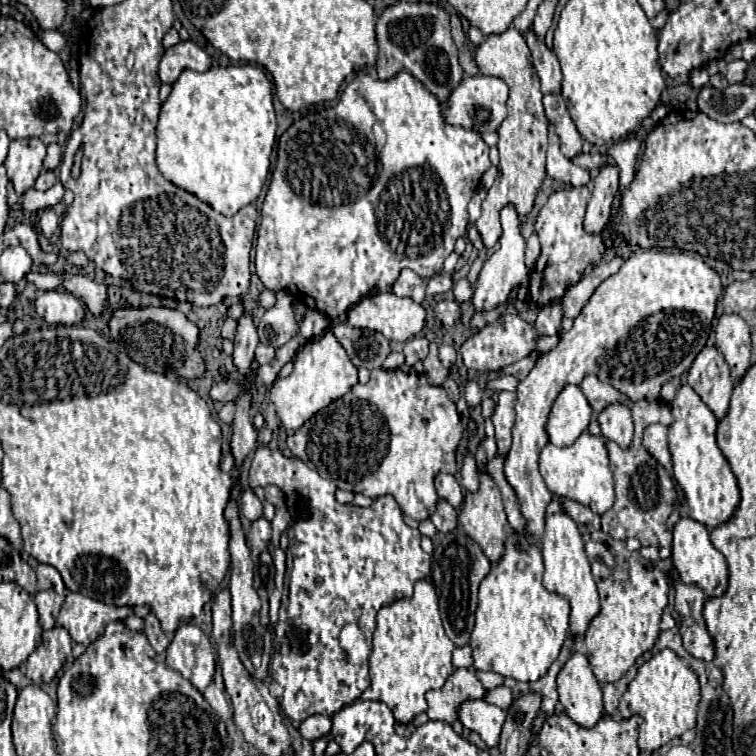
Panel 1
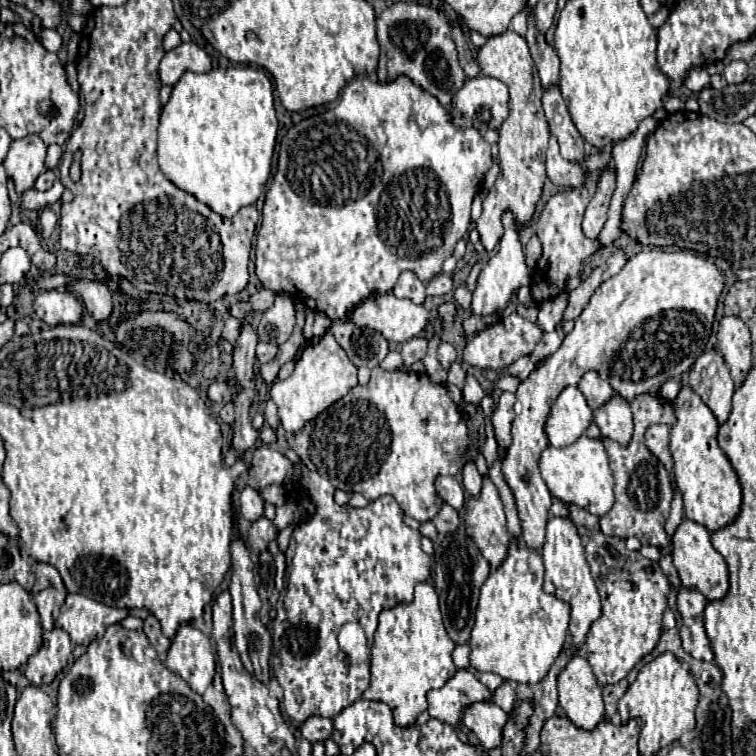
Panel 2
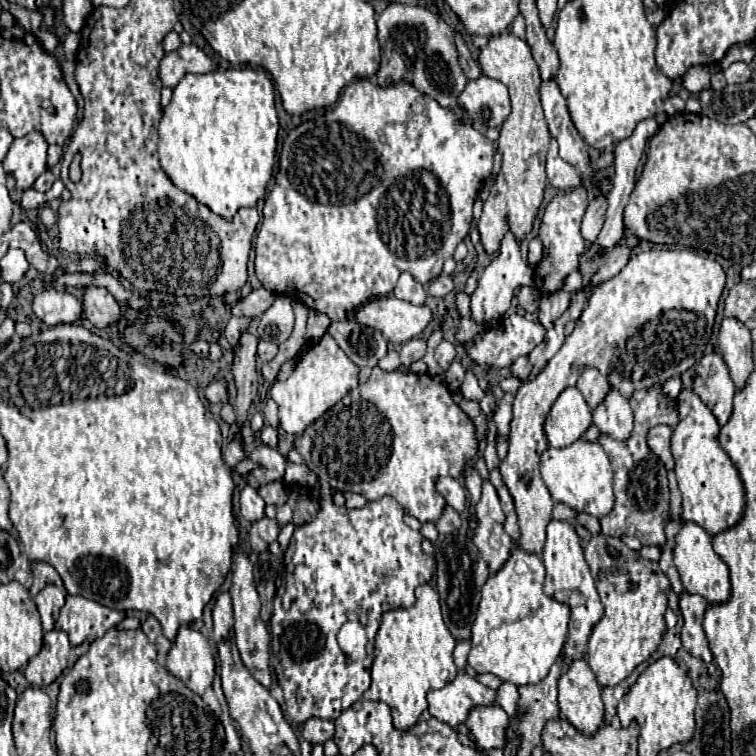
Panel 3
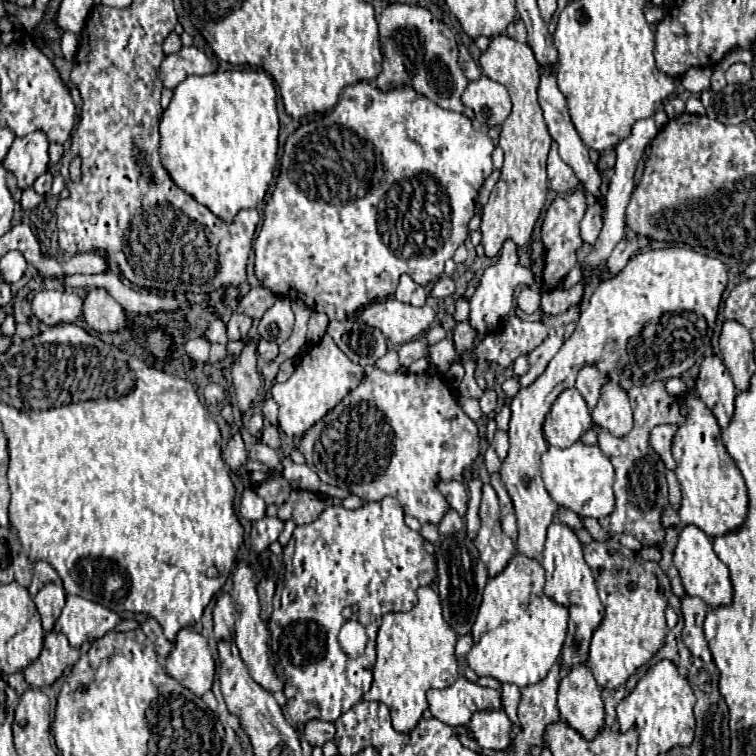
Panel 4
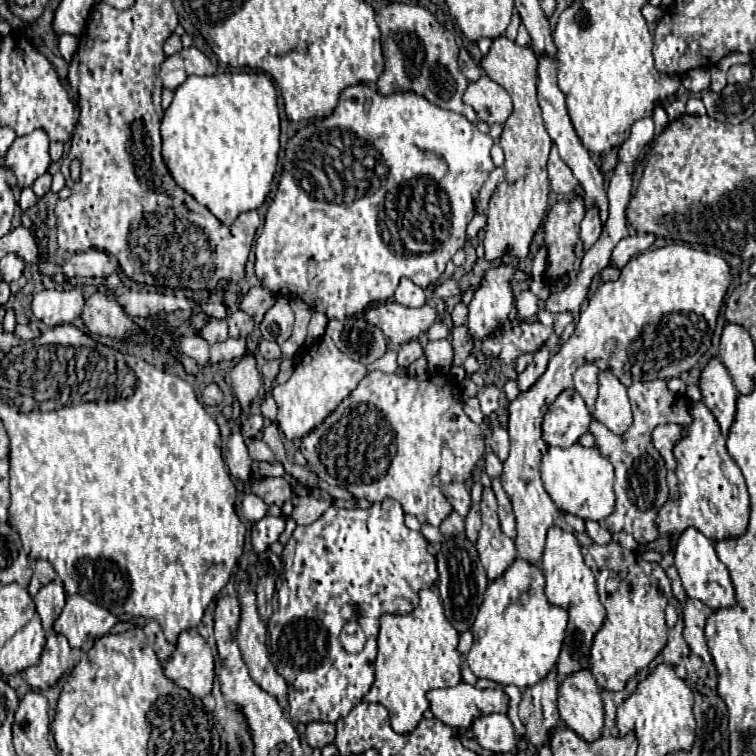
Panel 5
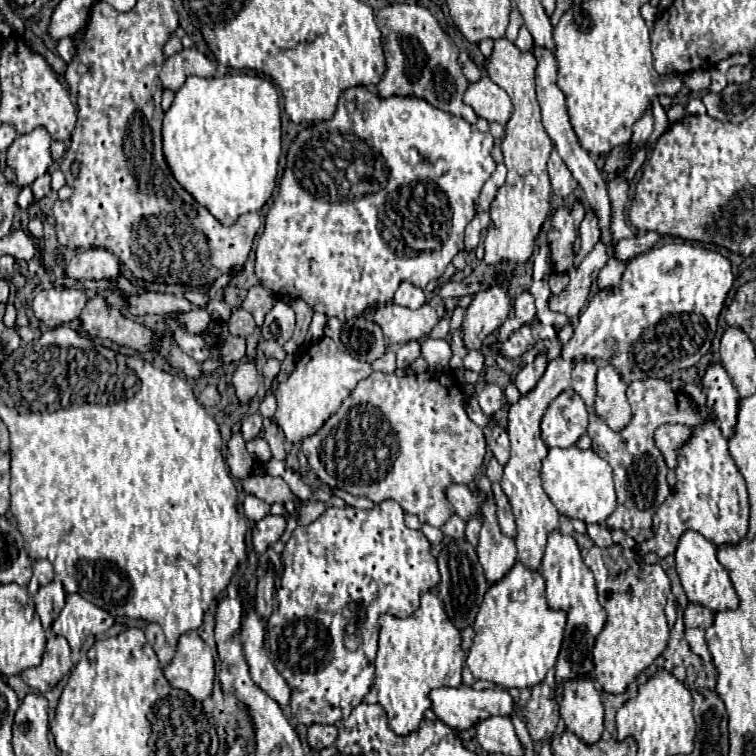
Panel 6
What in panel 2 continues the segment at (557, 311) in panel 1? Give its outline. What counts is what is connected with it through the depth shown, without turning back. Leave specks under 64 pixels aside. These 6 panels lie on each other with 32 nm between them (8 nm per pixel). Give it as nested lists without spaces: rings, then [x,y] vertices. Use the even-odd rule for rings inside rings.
[[[560,292],[558,296],[548,298],[538,304],[538,324],[540,324],[540,328],[544,328],[544,332],[550,332],[558,326],[560,318],[566,310],[566,304],[568,304],[566,292]]]

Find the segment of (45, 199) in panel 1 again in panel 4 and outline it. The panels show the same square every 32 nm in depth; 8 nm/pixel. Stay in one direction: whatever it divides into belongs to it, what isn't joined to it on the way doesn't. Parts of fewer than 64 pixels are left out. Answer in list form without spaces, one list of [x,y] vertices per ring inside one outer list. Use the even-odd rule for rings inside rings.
[[[26,188],[26,190],[22,192],[22,200],[20,200],[20,204],[22,204],[24,210],[30,210],[30,208],[36,208],[42,200],[44,200],[44,196],[36,194],[32,188]]]

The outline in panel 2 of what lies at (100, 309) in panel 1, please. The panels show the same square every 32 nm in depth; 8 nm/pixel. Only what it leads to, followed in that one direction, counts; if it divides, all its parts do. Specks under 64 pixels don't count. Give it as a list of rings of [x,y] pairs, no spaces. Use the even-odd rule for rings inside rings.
[[[78,280],[70,286],[70,290],[84,300],[84,308],[94,318],[94,322],[100,324],[112,318],[114,314],[112,292],[104,284],[98,284],[94,280]]]

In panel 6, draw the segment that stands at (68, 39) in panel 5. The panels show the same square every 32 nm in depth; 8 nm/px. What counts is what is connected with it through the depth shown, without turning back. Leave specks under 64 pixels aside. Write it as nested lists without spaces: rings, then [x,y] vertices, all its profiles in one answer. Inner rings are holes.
[[[64,38],[64,40],[60,40],[60,42],[58,42],[58,56],[60,56],[64,62],[68,62],[68,60],[72,58],[72,54],[74,54],[72,38]]]

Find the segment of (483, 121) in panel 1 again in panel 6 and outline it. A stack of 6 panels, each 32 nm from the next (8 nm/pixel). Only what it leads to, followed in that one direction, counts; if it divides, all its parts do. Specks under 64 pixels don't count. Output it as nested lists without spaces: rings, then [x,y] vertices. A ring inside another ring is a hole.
[[[482,76],[478,82],[470,84],[464,94],[464,104],[472,106],[480,118],[488,122],[506,124],[512,116],[512,100],[510,96],[496,86],[490,76]]]

